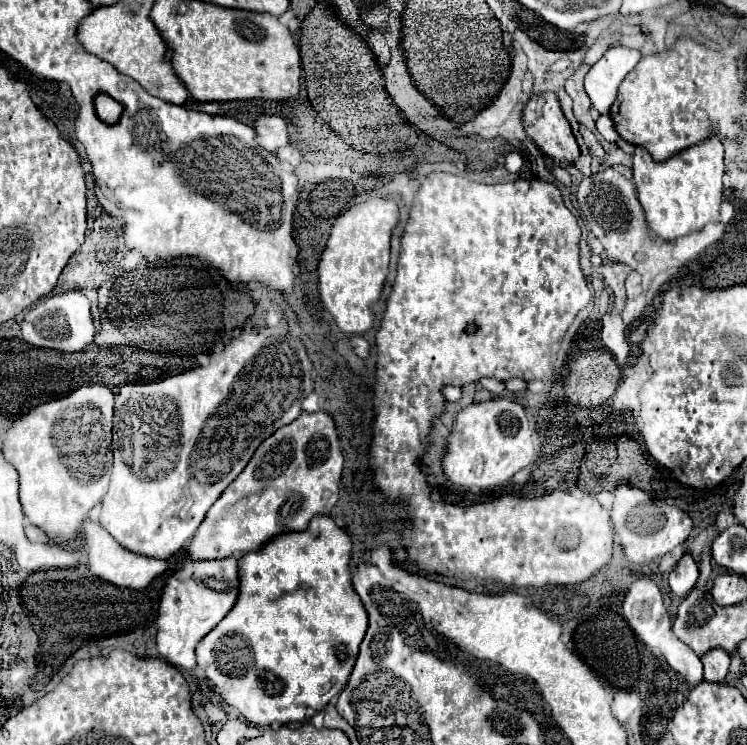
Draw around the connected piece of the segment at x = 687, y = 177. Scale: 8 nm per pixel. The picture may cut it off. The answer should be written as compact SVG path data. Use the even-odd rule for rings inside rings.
M708 136L664 162L656 162L646 148L636 146L632 170L638 200L646 212L646 222L654 236L662 240L676 240L688 232L702 230L708 222L718 222L724 176L724 148L718 136Z

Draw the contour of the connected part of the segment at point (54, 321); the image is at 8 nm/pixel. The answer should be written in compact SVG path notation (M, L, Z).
M76 290L40 300L26 312L20 328L22 326L36 326L36 344L30 344L30 346L54 348L62 352L84 350L88 344L92 344L92 338L96 332L92 324L92 316L90 316L90 300Z

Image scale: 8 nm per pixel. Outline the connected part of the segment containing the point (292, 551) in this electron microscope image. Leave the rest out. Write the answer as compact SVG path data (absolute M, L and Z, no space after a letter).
M318 514L312 518L310 526L302 532L290 532L290 534L278 534L274 536L270 542L266 542L266 546L262 546L256 552L246 552L238 558L238 580L240 580L240 592L238 592L238 604L232 606L230 614L226 614L226 618L222 618L222 622L218 622L218 626L214 626L214 630L210 634L206 634L200 644L196 646L196 658L198 658L198 666L204 670L206 680L214 686L216 694L228 702L230 706L238 708L242 712L242 716L254 724L260 726L268 726L268 724L288 724L288 722L308 722L316 710L322 710L332 696L340 694L342 688L348 682L348 676L352 672L354 660L358 656L358 646L366 634L368 628L368 616L366 610L360 602L360 596L354 592L352 588L352 572L350 572L350 552L352 552L352 542L350 536L336 526L336 522L326 514Z

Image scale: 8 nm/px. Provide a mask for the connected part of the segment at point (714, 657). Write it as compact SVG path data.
M710 650L702 656L702 664L706 682L724 682L724 676L728 674L730 656L724 650Z

